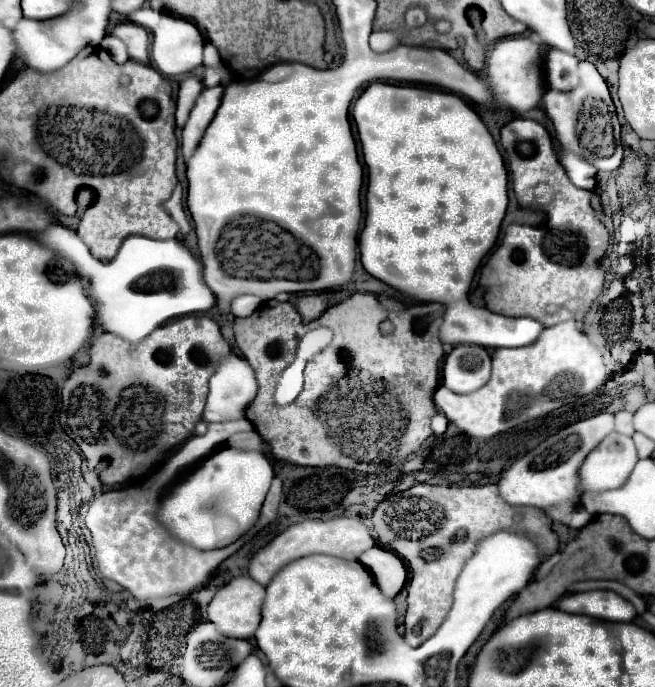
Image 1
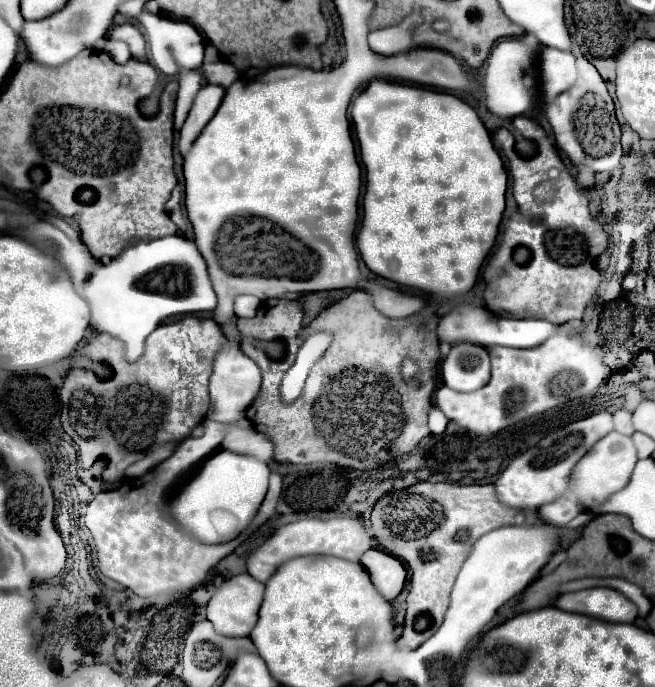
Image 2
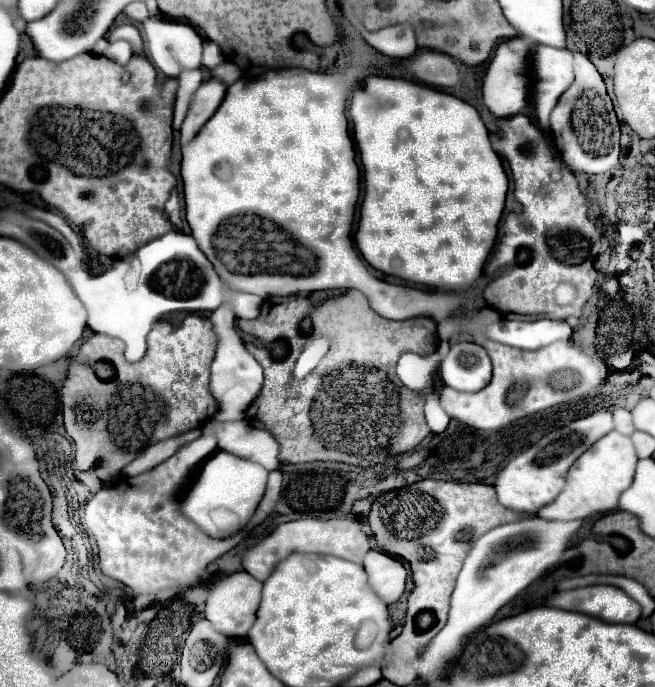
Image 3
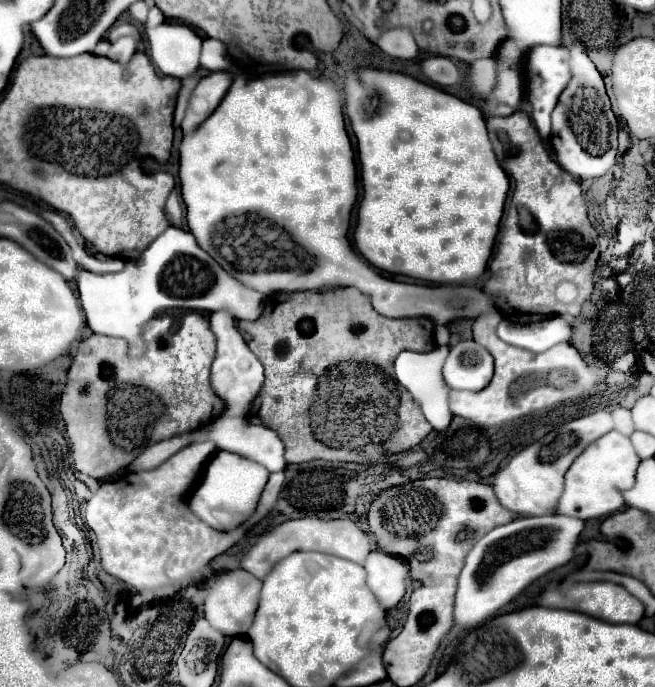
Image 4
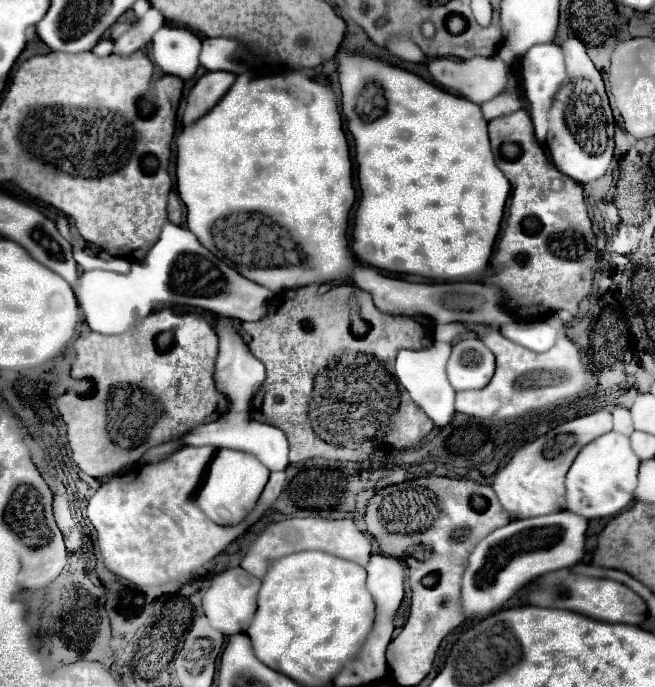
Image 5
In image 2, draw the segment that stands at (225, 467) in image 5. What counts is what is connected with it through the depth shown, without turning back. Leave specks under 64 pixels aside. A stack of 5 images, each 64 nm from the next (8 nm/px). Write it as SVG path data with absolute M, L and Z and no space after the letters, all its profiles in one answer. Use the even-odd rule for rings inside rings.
M218 450L200 468L200 472L170 500L170 512L192 536L204 544L220 544L234 540L256 516L266 490L270 468L252 458L228 450Z

